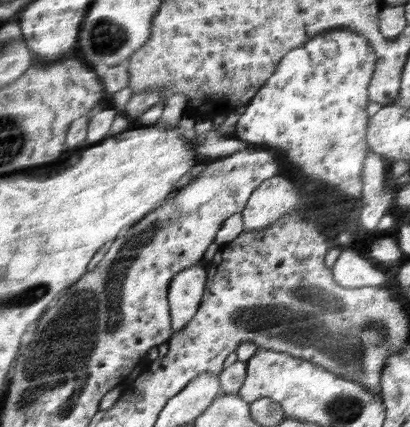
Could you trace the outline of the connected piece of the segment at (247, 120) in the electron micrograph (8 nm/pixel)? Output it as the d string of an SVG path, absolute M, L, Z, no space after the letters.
M335 29L329 33L321 34L313 40L306 42L305 45L299 46L298 49L291 50L285 57L282 58L281 64L278 65L277 72L273 74L258 90L253 100L246 106L246 110L240 116L237 122L237 130L235 135L242 141L248 143L266 144L267 146L280 152L285 158L286 164L293 166L297 172L301 172L307 180L323 184L325 188L329 188L330 194L337 195L345 201L360 200L363 190L363 166L366 164L367 152L371 149L367 144L366 132L370 127L370 117L367 113L367 104L369 104L369 83L374 77L374 70L377 68L377 55L374 48L370 44L370 40L365 35L359 34L357 30Z

